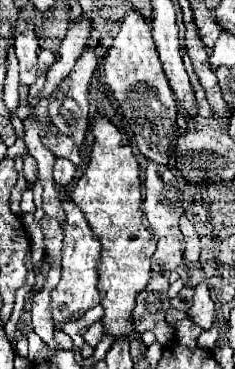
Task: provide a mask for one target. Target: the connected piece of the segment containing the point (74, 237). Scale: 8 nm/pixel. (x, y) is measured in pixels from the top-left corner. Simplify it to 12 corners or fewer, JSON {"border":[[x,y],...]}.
{"border":[[60,188],[66,212],[62,276],[50,292],[54,338],[74,314],[100,304],[100,244]]}

